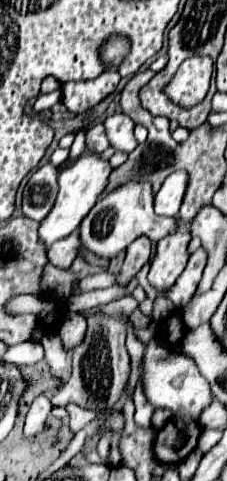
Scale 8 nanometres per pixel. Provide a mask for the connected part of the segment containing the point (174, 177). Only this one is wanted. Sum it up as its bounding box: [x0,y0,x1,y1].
[155,170,189,216]

